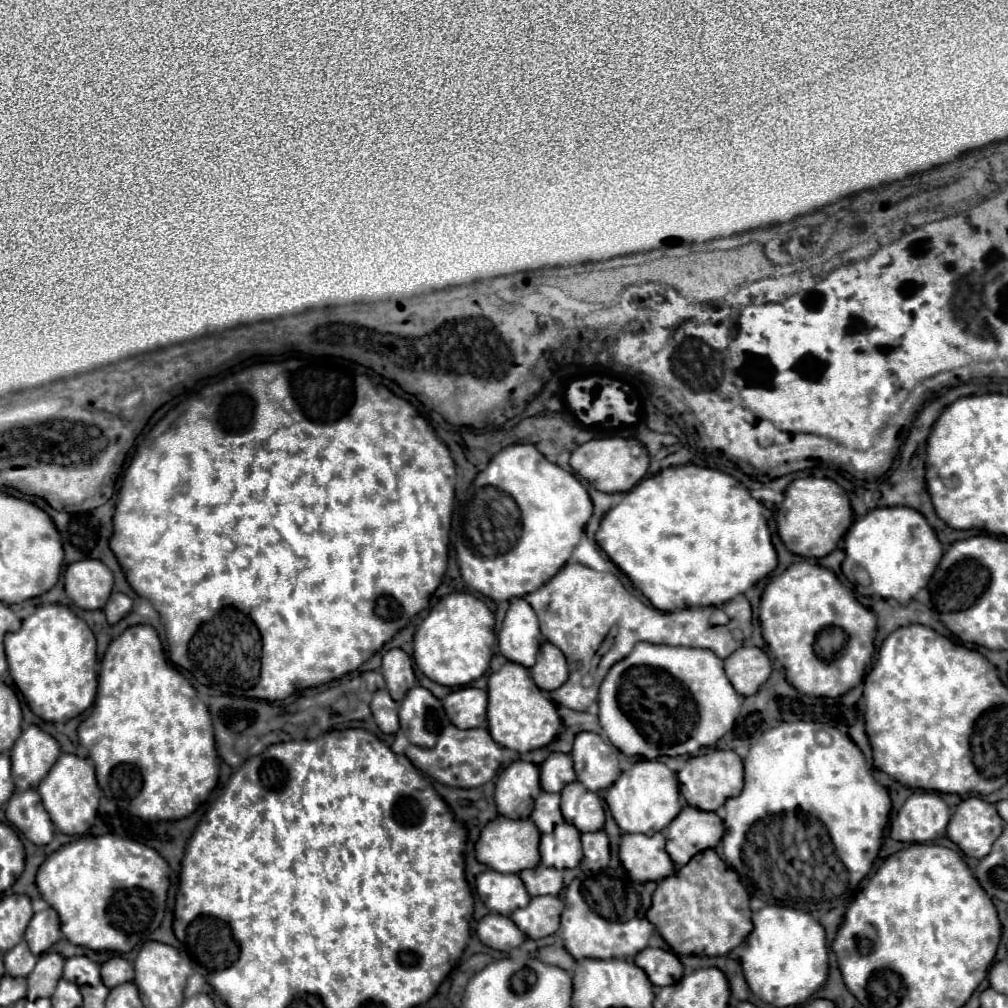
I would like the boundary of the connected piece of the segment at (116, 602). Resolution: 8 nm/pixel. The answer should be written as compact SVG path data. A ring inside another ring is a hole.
M115 590L115 592L111 594L111 598L107 600L105 608L103 608L103 612L105 612L105 616L107 616L107 622L109 622L109 624L117 624L117 622L131 610L131 606L133 606L133 600L131 600L127 594Z

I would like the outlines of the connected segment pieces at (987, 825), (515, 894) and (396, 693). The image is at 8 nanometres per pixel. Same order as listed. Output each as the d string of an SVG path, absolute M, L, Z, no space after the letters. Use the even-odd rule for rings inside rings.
M975 796L957 804L947 826L947 836L963 850L965 856L971 858L987 856L993 840L997 840L1001 832L1003 820L997 814L995 804Z
M485 870L477 876L477 894L491 912L509 916L517 908L525 908L531 896L519 874L501 874Z
M393 648L393 650L385 652L381 672L385 676L387 690L391 692L395 702L401 702L405 698L405 692L415 686L411 658L401 648Z

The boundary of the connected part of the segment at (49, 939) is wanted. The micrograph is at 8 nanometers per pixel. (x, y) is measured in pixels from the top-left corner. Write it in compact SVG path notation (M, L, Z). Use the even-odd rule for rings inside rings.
M47 908L47 910L33 914L33 918L25 930L25 940L29 944L29 950L35 956L47 952L61 938L63 938L63 934L59 930L57 912L53 908Z

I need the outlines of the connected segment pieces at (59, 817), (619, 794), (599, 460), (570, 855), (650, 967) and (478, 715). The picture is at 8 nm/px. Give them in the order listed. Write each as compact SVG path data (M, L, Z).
M61 754L57 764L53 764L45 780L39 784L39 794L49 818L63 834L87 834L87 830L93 826L99 806L99 790L95 768L89 760L77 758L75 754Z
M639 760L629 770L621 772L615 784L605 790L605 802L621 832L629 834L661 832L687 805L679 791L677 776L659 760Z
M595 438L575 448L569 464L581 478L589 480L593 488L611 494L631 490L645 476L649 468L649 454L635 438Z
M569 822L557 824L553 834L543 834L541 836L541 864L553 866L559 870L565 868L575 868L581 858L581 832L573 828Z
M645 948L635 956L635 964L643 968L655 986L669 986L683 976L683 964L673 952L661 948Z
M473 686L453 690L443 700L443 708L457 728L477 728L487 720L487 692Z

